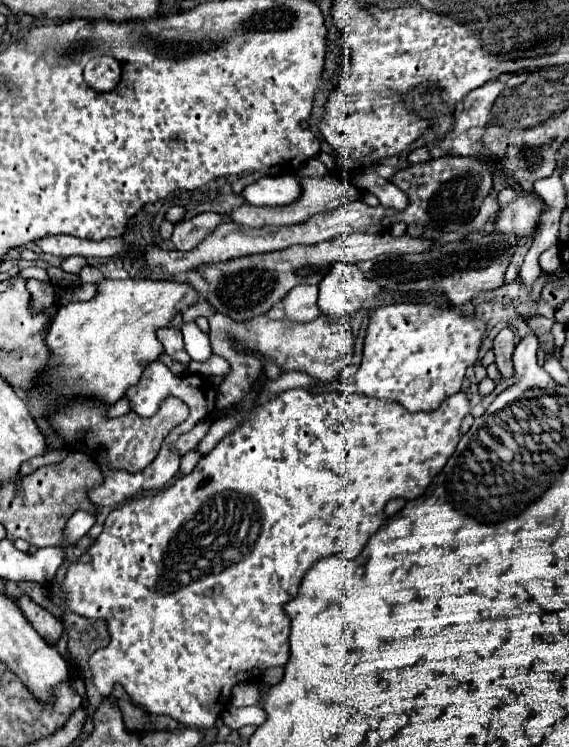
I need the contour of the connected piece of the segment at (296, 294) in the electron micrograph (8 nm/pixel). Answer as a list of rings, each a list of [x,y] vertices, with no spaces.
[[[296,286],[282,300],[282,310],[292,322],[312,322],[320,316],[316,306],[318,286]]]

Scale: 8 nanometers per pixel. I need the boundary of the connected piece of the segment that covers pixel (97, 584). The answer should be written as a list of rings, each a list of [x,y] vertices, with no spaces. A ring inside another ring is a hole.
[[[294,388],[280,392],[274,398],[264,398],[260,396],[260,406],[252,410],[248,420],[236,428],[232,434],[224,436],[212,452],[200,458],[196,468],[186,474],[176,478],[176,482],[158,494],[148,494],[144,498],[132,500],[116,510],[112,510],[104,522],[102,534],[94,540],[92,546],[88,546],[90,562],[73,562],[66,570],[64,580],[60,582],[60,600],[66,604],[66,608],[74,614],[86,616],[86,618],[102,618],[108,620],[110,628],[110,644],[104,650],[96,650],[94,656],[90,656],[90,672],[92,672],[92,682],[96,690],[102,696],[110,696],[114,684],[122,684],[126,694],[132,698],[136,706],[146,708],[150,714],[166,714],[174,720],[178,720],[184,726],[198,728],[198,730],[208,730],[214,728],[216,720],[224,712],[226,704],[230,704],[230,694],[232,688],[238,682],[254,682],[262,676],[264,670],[268,668],[284,668],[288,658],[290,658],[290,618],[284,612],[284,604],[290,602],[300,588],[300,582],[304,574],[312,568],[314,562],[318,562],[324,556],[330,554],[342,554],[344,558],[354,560],[370,536],[384,524],[384,506],[388,500],[404,496],[406,500],[418,498],[424,494],[432,478],[444,468],[446,460],[452,456],[456,450],[456,444],[460,440],[458,428],[462,418],[470,412],[468,398],[464,392],[456,392],[448,396],[438,410],[432,412],[418,412],[410,414],[406,412],[400,404],[390,402],[390,400],[374,400],[364,394],[338,394],[338,392],[328,392],[328,394],[310,394],[304,388]],[[178,560],[184,562],[184,572],[168,572],[170,568],[178,566]]]

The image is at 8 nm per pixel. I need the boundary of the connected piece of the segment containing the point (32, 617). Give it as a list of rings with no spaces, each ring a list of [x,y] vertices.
[[[20,596],[18,600],[18,606],[20,610],[24,612],[24,616],[28,618],[28,622],[34,626],[34,630],[52,646],[58,644],[58,640],[62,638],[62,632],[64,632],[64,626],[60,620],[56,620],[48,610],[44,610],[42,606],[34,604],[28,596]]]

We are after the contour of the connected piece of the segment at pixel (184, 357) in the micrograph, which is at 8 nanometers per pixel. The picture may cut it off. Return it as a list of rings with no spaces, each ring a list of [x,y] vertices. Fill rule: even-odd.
[[[172,326],[162,328],[162,330],[158,330],[158,340],[164,344],[164,350],[166,350],[166,354],[172,360],[176,360],[180,364],[188,364],[190,362],[190,356],[184,350],[184,340],[182,340],[182,332],[180,330],[176,330]]]

